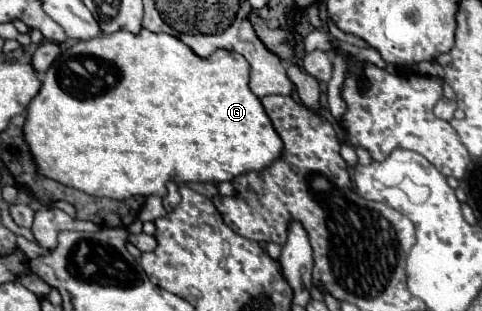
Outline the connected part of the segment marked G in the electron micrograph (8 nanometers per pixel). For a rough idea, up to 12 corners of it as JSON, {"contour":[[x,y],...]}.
{"contour":[[125,29],[47,69],[43,177],[165,197],[283,151],[249,63]]}

